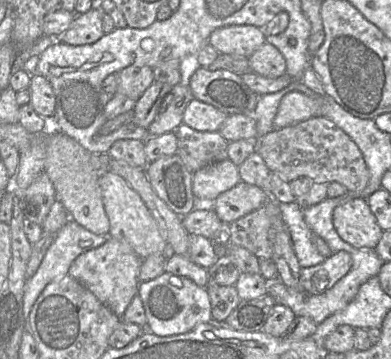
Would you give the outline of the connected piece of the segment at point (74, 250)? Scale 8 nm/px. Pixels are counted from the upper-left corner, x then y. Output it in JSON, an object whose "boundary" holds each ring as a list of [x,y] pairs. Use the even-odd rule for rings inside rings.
{"boundary":[[[69,218],[56,234],[35,274],[25,283],[22,309],[25,320],[38,296],[50,282],[67,275],[78,256],[101,247],[107,240],[108,236],[96,235]],[[80,241],[91,241],[91,245],[82,248]]]}

